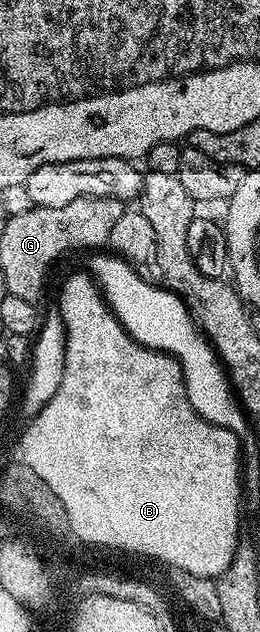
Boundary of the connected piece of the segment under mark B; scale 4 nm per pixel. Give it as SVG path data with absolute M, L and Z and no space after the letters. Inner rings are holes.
M80 270L76 276L71 276L63 284L59 292L57 305L63 316L66 328L66 352L64 354L64 377L61 386L47 405L36 414L35 428L30 428L26 446L28 447L27 460L33 462L36 470L41 470L44 478L59 491L59 498L67 503L63 513L70 513L75 520L75 529L79 529L79 536L84 536L85 545L89 546L92 540L103 540L103 544L124 544L127 548L136 548L141 554L152 561L160 560L160 565L171 565L191 575L218 578L227 572L229 562L233 562L236 550L240 546L240 511L241 495L241 465L240 443L238 437L221 426L213 425L203 420L201 414L191 408L189 394L185 390L185 382L179 361L166 352L149 348L145 344L138 344L124 329L116 318L110 306L103 299L99 285ZM107 412L115 416L115 421L107 421Z

